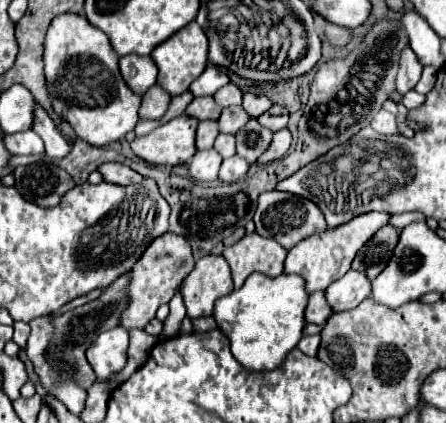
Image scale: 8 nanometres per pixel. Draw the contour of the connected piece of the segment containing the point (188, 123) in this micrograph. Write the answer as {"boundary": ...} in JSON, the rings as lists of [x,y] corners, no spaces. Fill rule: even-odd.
{"boundary":[[[180,115],[146,137],[132,141],[132,151],[140,159],[152,165],[182,165],[188,163],[196,153],[196,127],[198,119]]]}

